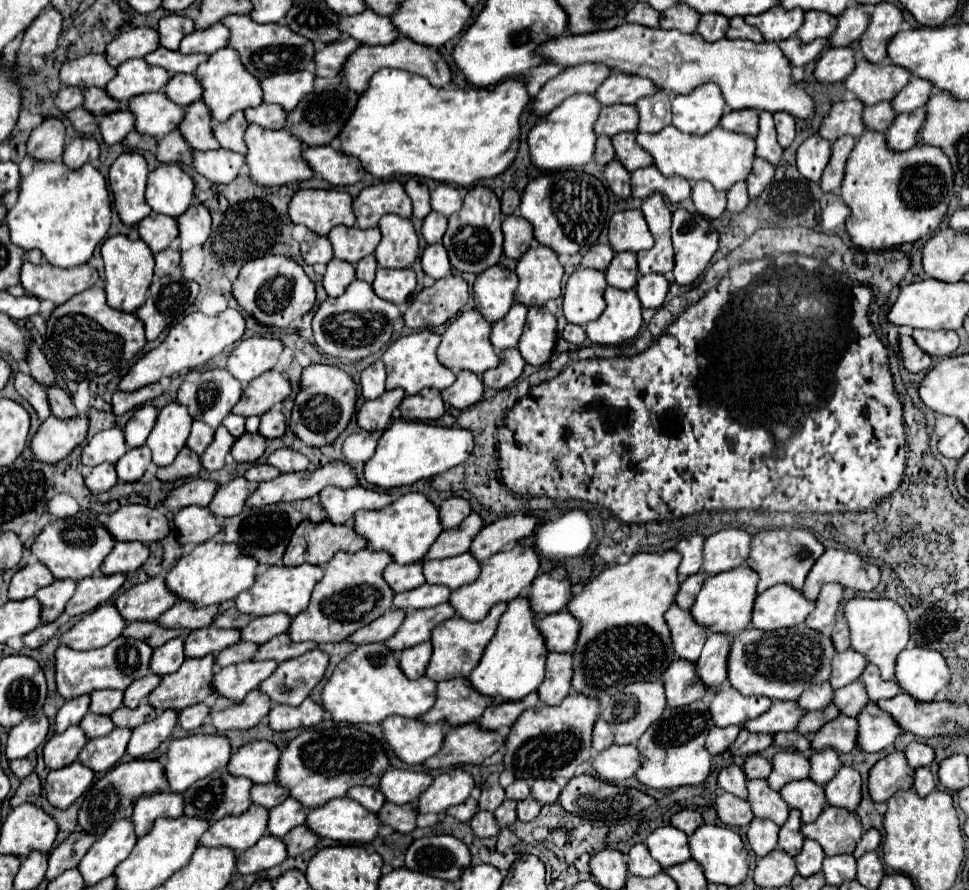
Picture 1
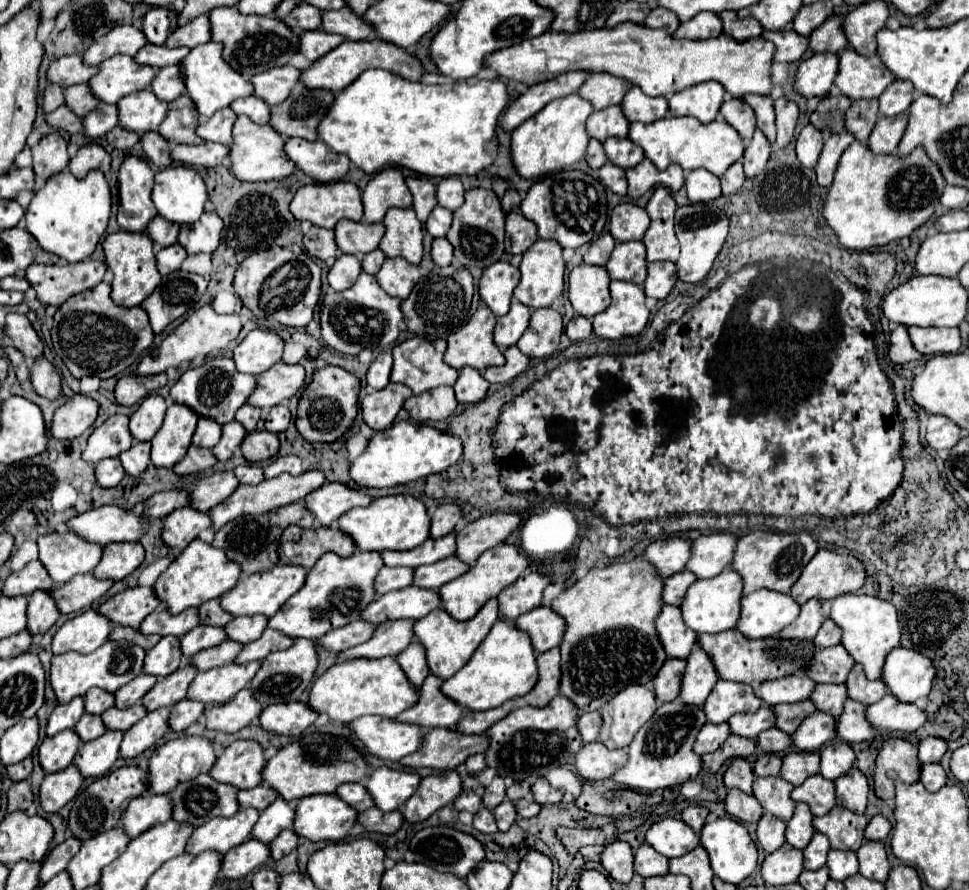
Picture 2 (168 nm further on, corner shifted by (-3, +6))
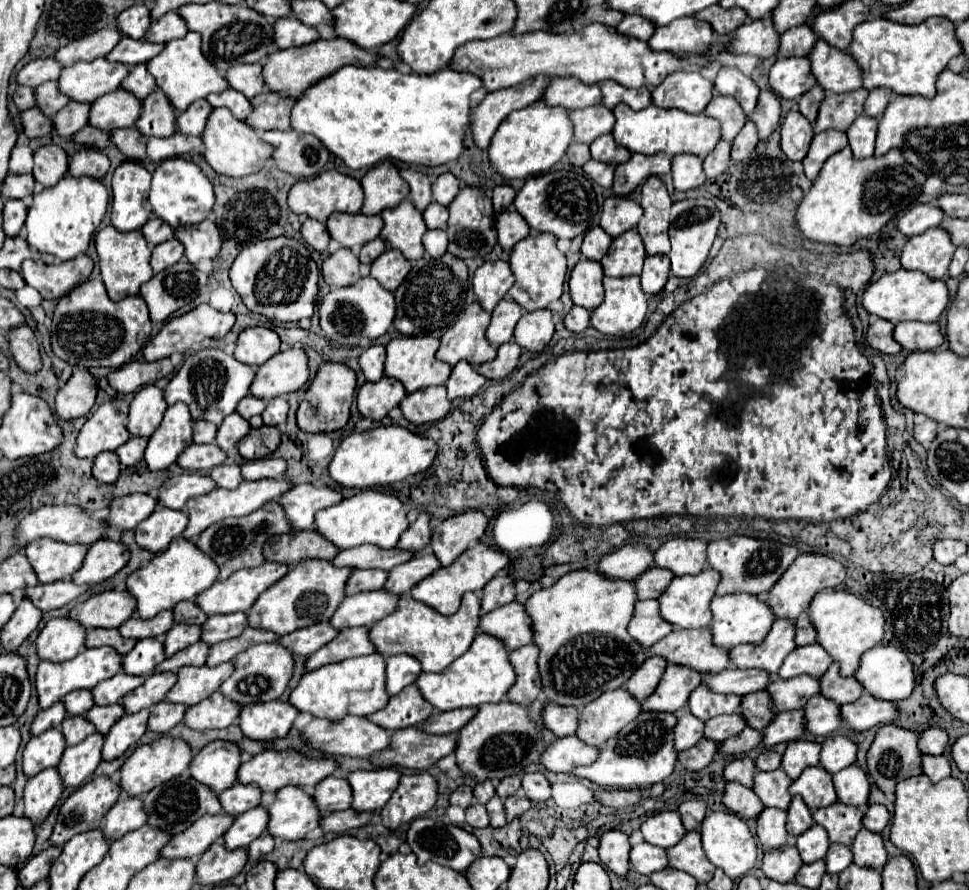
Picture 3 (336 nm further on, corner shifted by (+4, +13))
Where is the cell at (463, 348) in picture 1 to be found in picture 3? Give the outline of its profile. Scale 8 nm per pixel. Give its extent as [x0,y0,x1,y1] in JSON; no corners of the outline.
[437,301,495,367]

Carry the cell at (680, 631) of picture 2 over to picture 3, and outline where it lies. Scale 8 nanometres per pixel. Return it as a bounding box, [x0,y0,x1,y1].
[629,601,673,647]

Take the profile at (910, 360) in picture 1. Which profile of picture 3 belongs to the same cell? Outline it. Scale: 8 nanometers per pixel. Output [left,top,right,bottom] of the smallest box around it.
[867,319,901,353]

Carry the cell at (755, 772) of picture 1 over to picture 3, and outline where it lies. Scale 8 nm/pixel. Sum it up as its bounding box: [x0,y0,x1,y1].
[755,749,781,771]

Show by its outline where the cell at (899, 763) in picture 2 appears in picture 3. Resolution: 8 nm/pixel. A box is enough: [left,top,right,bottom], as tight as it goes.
[867,725,921,793]

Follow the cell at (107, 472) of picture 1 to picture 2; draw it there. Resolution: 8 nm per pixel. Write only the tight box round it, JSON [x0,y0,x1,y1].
[94,458,124,488]

